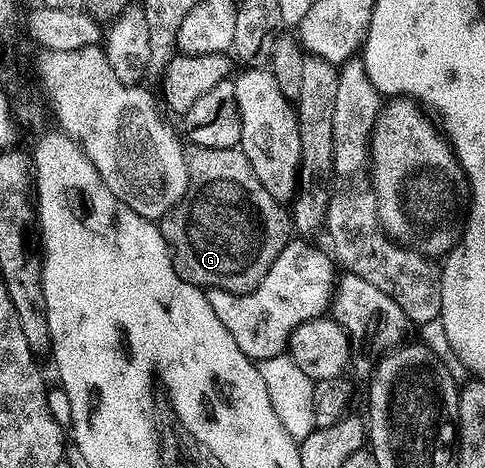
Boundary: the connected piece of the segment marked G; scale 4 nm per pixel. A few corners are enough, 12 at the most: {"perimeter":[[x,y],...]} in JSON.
{"perimeter":[[192,146],[158,225],[182,280],[248,294],[292,215],[239,148]]}

